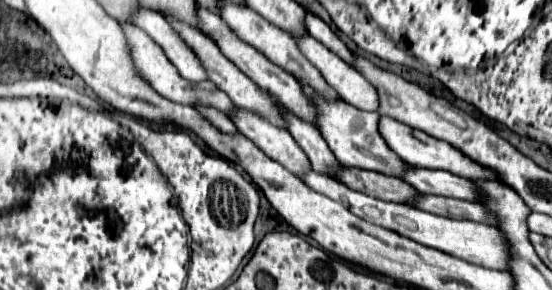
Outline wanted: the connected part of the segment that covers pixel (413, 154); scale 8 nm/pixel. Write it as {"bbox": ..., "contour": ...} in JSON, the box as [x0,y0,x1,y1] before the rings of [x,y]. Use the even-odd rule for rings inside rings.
{"bbox":[380,117,498,181],"contour":[[[380,117],[380,133],[382,137],[386,139],[388,147],[394,149],[400,159],[404,159],[406,163],[412,163],[414,167],[426,167],[426,169],[444,169],[444,171],[450,171],[450,173],[456,173],[460,177],[468,177],[472,181],[478,181],[478,179],[486,179],[486,181],[494,181],[498,179],[496,173],[492,173],[492,169],[486,169],[482,167],[480,163],[472,161],[470,157],[464,157],[464,153],[460,153],[458,149],[454,149],[452,145],[440,141],[440,139],[434,139],[430,135],[426,135],[424,131],[418,131],[418,129],[412,129],[400,121],[394,121],[390,117]]]}

